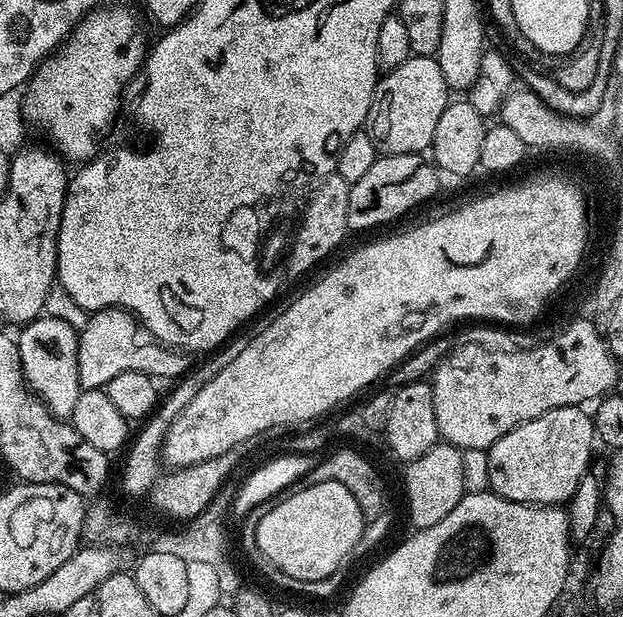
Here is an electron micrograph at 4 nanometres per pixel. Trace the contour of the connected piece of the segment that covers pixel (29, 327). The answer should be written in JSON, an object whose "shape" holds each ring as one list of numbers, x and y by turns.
{"shape":[[47,316,27,323,16,338,24,381,29,390,48,405,51,414,61,420,71,419,74,404,82,393,78,380,78,340,80,335,66,320,54,320]]}

